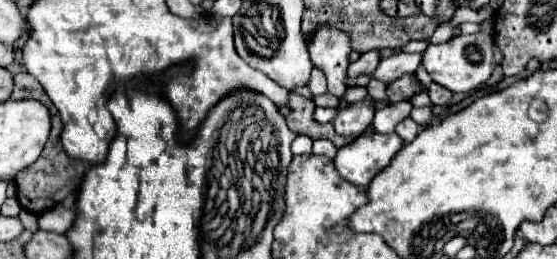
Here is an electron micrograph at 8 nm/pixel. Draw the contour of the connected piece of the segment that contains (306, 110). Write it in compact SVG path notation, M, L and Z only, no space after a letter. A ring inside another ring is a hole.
M292 93L292 97L290 97L290 115L286 117L288 127L298 135L308 135L310 139L328 139L336 147L342 147L342 145L352 141L352 139L336 135L332 123L318 123L314 119L314 109L316 109L316 105L314 105L312 99L306 99L302 95Z

